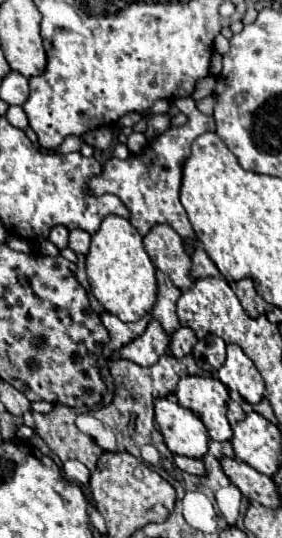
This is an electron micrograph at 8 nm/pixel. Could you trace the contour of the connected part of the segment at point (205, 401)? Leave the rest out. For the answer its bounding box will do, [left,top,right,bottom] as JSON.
[175,376,233,440]

